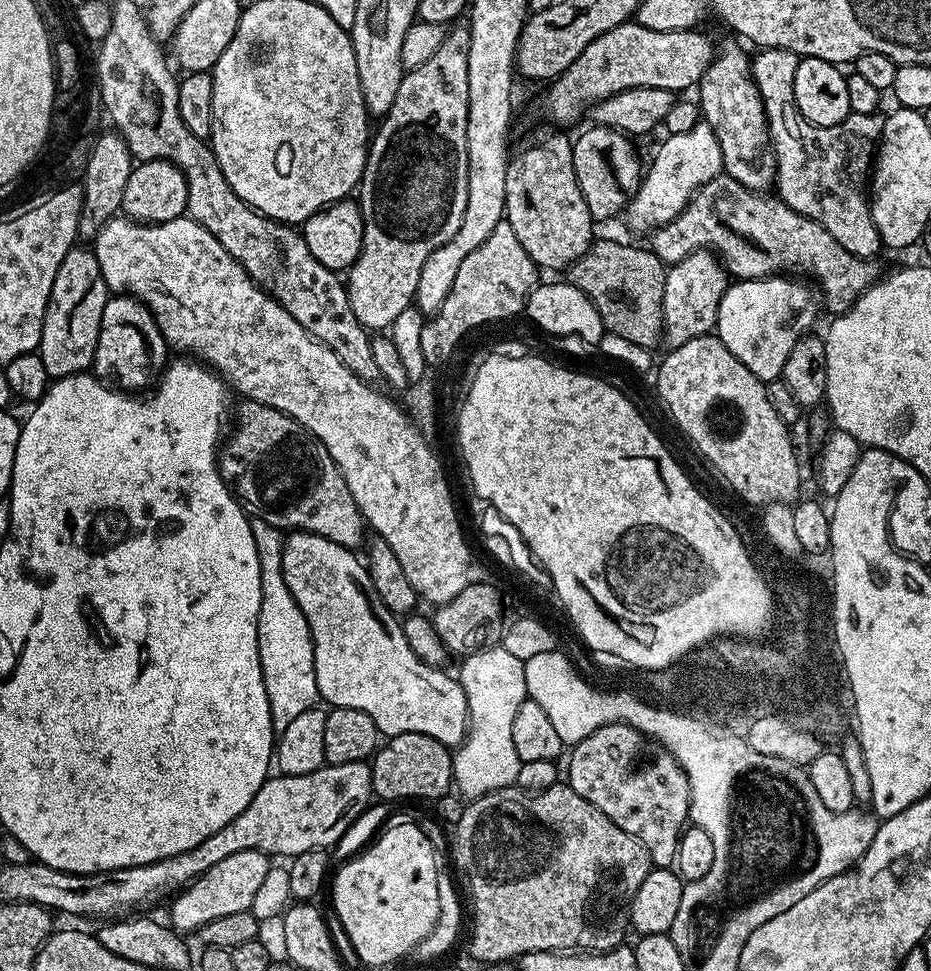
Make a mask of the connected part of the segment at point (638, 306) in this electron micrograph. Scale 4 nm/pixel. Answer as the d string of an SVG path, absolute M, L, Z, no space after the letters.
M597 239L566 272L567 283L573 284L598 310L605 333L626 338L649 350L662 340L664 315L660 299L664 293L662 262L651 247L635 248L616 240Z

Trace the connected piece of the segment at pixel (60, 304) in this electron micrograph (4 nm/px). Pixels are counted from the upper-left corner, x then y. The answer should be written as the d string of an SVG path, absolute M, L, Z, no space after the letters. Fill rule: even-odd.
M73 246L66 258L62 258L44 315L38 355L52 378L74 376L92 368L102 310L110 295L95 251L80 247Z

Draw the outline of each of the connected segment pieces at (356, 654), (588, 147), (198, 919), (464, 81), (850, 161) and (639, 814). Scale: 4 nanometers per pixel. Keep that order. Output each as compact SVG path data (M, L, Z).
M292 530L284 536L282 574L286 578L286 586L290 586L290 594L294 594L294 602L298 602L298 610L302 610L302 614L306 614L306 622L310 626L310 634L312 635L312 644L314 646L314 674L318 682L320 700L332 708L353 708L354 710L362 710L366 714L370 714L370 718L376 724L377 733L384 735L385 732L385 737L388 738L398 734L413 732L414 734L426 734L430 738L434 738L438 742L449 746L460 745L468 731L468 707L466 706L466 694L462 690L459 679L455 675L447 676L443 667L431 668L429 664L422 662L418 658L418 654L414 654L414 650L410 650L401 621L393 616L392 611L382 602L382 598L374 595L372 580L368 576L365 561L361 557L359 560L356 555L357 553L353 549L338 546L338 542L330 542L330 538L319 536L313 532Z
M591 127L572 140L572 153L578 190L582 190L582 198L586 198L593 221L600 222L625 211L628 201L640 189L642 164L640 168L640 156L632 145L635 143L625 133L616 128Z
M238 850L238 854L230 854L230 858L222 858L218 866L210 866L210 870L193 880L171 901L171 927L181 934L195 933L206 926L206 922L214 922L214 918L226 918L226 914L249 911L255 894L261 889L262 882L273 865L268 853L258 850Z
M460 26L453 27L445 35L442 46L422 66L405 71L402 82L398 86L398 94L394 94L394 106L379 121L380 129L375 129L368 145L368 160L364 163L364 177L358 185L358 203L362 222L364 223L364 237L362 238L362 250L358 258L346 276L346 287L350 298L350 307L354 310L354 318L369 330L388 330L392 323L407 308L413 307L418 290L418 274L422 274L422 266L426 266L426 258L438 250L454 234L458 234L458 226L462 226L462 214L466 214L466 194L468 193L468 159L466 158L466 122L468 121L468 103L470 102L470 74L466 70L468 61L468 29Z
M765 48L757 51L751 57L752 80L756 89L764 99L764 113L768 119L768 139L772 154L776 158L775 191L790 210L818 222L826 230L830 230L832 237L850 254L865 258L875 257L876 251L881 251L880 235L872 221L872 205L870 203L870 173L874 167L874 153L878 148L878 141L884 132L883 115L871 112L858 114L852 112L845 120L838 122L838 126L814 126L796 108L792 100L794 94L794 70L797 56L790 50L781 48Z
M612 723L571 745L570 752L568 787L586 798L590 806L602 810L630 838L642 842L655 867L669 867L676 858L680 833L690 820L690 790L686 774L668 749L628 724Z

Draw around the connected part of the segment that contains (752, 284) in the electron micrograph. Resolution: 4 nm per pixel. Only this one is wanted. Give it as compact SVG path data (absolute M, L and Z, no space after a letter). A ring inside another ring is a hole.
M773 274L763 276L757 280L736 280L729 283L727 290L722 294L722 302L718 306L718 318L716 319L715 335L720 341L756 375L759 380L771 382L781 379L786 358L790 358L790 350L794 350L794 342L798 342L801 336L812 324L816 316L815 304L818 304L813 289L803 284L800 280L791 280L788 274Z

